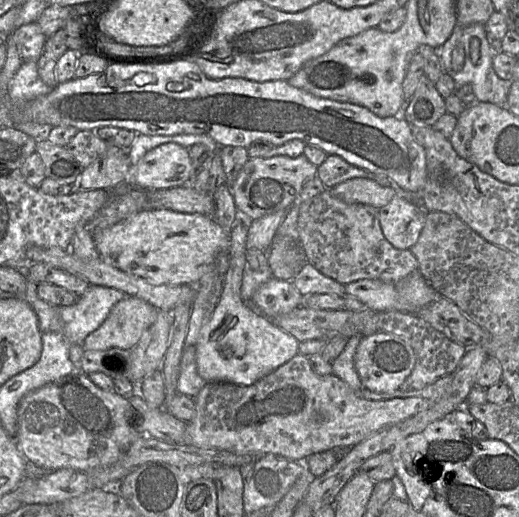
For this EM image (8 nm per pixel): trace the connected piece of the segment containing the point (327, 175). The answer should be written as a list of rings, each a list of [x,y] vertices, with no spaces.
[[[327,155],[324,162],[317,167],[316,176],[326,189],[353,178],[370,179],[383,187],[397,187],[388,177],[353,166],[337,155]]]

